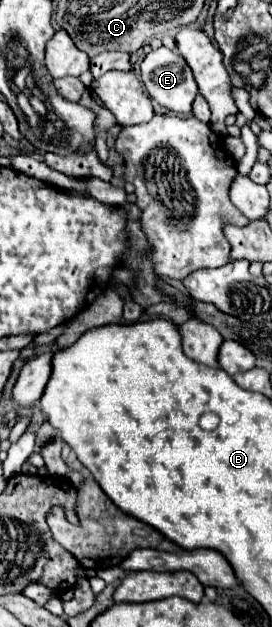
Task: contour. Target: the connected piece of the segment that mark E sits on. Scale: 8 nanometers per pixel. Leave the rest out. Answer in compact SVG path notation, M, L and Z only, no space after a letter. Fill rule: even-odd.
M167 47L149 51L141 63L141 81L143 81L149 97L155 99L159 105L163 105L175 113L191 113L191 109L193 109L191 105L199 91L197 91L197 83L193 79L189 65L177 51L171 51Z

